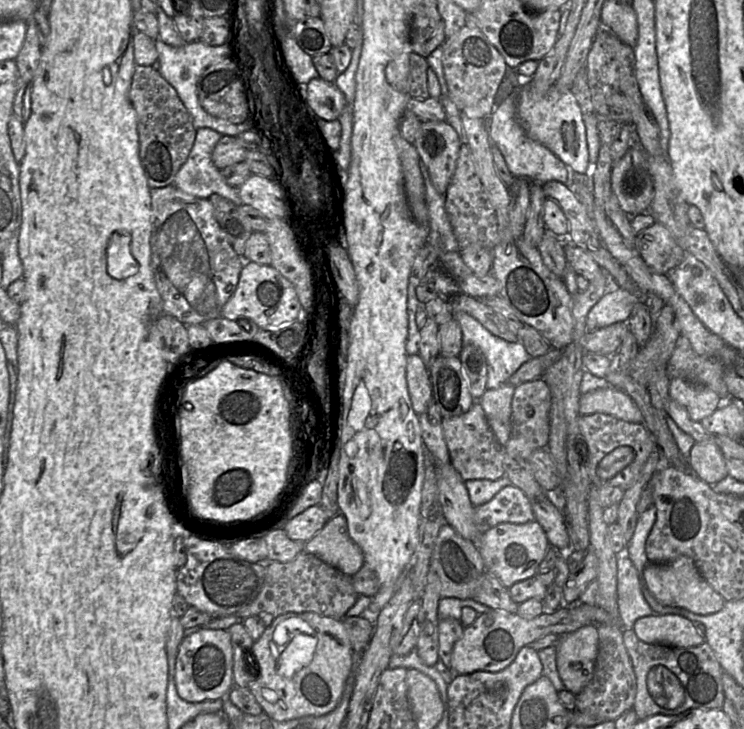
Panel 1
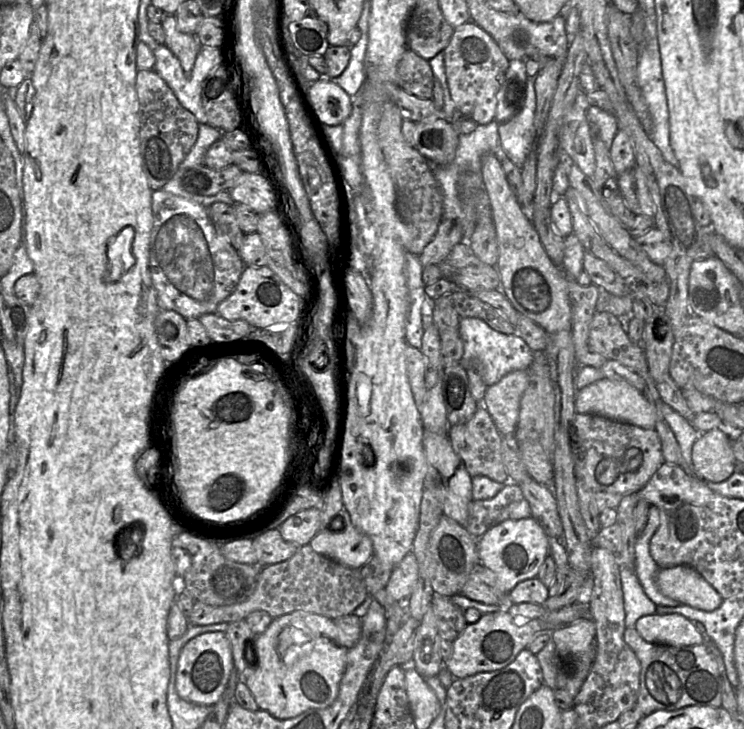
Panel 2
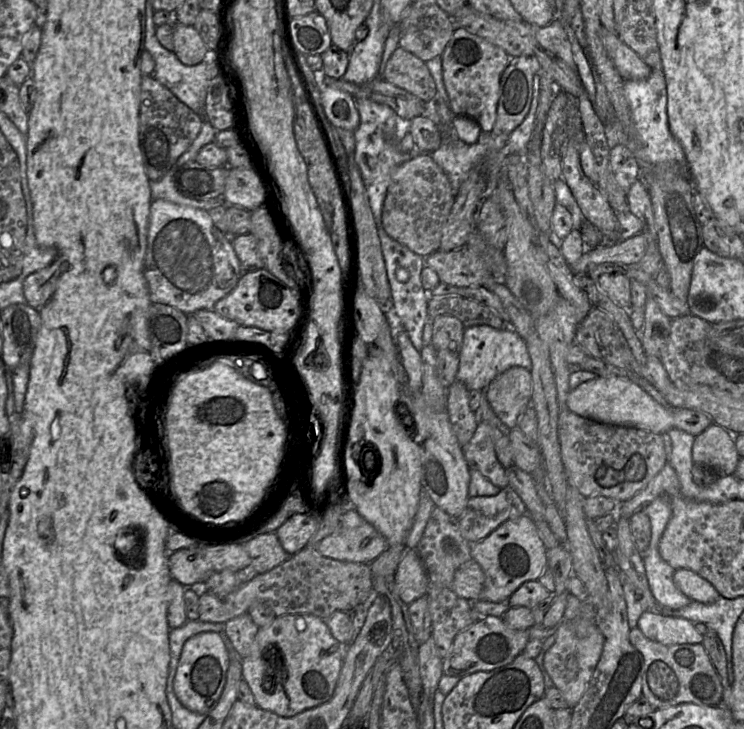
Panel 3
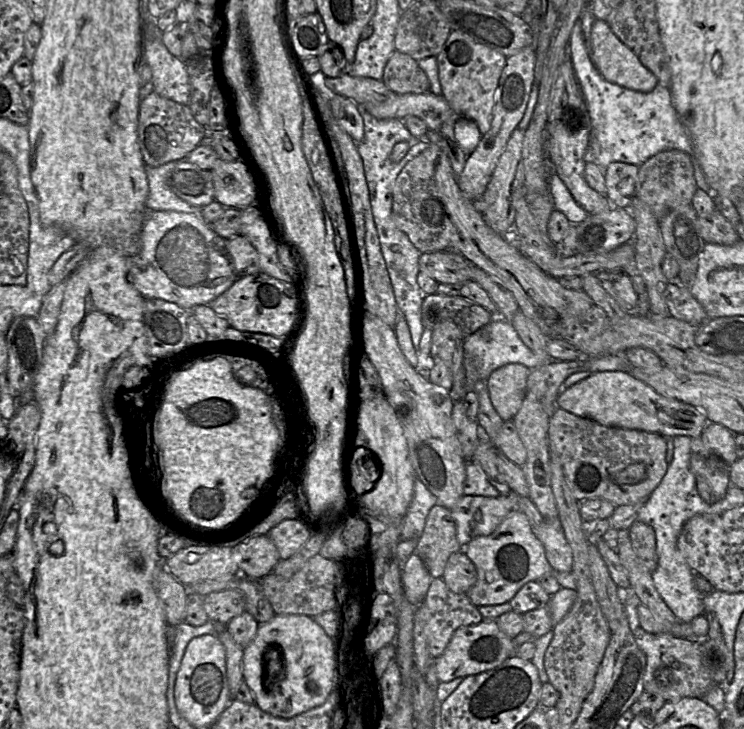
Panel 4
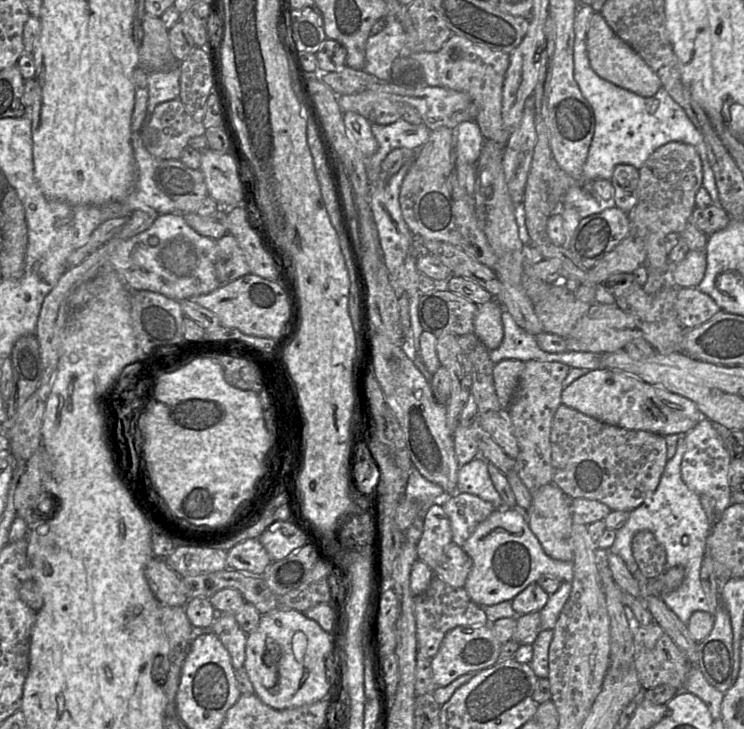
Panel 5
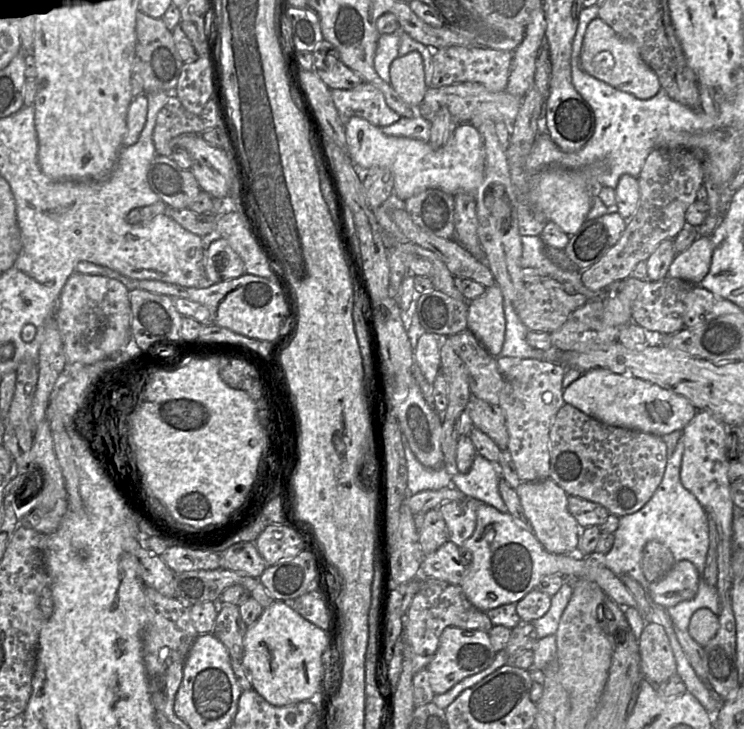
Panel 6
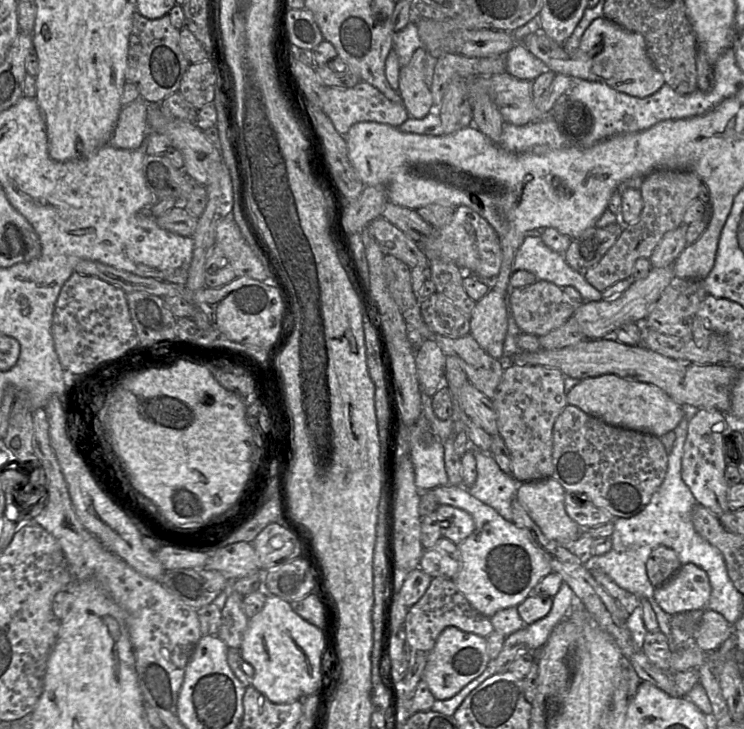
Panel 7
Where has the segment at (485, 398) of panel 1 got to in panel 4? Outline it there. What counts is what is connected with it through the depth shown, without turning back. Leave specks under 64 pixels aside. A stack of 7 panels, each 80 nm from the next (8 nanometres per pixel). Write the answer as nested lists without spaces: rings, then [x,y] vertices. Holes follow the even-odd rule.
[[[508,363],[494,370],[487,379],[491,402],[503,421],[513,421],[526,394],[531,369]]]

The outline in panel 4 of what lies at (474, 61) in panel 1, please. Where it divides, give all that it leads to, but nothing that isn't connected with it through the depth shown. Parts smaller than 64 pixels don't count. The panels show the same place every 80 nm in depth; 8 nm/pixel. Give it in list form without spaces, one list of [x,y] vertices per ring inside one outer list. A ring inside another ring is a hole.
[[[452,30],[437,55],[442,95],[458,115],[473,120],[483,135],[491,128],[495,91],[506,60],[502,53],[476,42],[459,30]]]

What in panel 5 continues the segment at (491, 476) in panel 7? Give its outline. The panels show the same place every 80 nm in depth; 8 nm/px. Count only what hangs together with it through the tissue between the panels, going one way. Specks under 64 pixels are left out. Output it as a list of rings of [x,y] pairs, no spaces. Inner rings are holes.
[[[478,455],[458,470],[457,492],[478,496],[496,508],[509,508],[496,491],[488,472],[488,462]]]

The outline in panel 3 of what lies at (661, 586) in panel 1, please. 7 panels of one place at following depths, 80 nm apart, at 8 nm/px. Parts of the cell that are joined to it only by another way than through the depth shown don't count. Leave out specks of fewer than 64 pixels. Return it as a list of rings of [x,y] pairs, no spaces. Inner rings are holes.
[[[677,569],[673,580],[691,601],[707,604],[716,601],[720,596],[709,581],[690,569]]]

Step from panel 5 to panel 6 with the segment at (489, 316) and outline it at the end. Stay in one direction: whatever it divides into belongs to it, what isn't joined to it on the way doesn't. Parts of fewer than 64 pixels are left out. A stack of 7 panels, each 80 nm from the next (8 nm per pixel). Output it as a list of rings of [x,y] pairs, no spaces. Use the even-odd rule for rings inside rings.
[[[496,283],[486,288],[482,296],[469,302],[467,321],[468,329],[496,357],[502,350],[506,332],[504,297]]]

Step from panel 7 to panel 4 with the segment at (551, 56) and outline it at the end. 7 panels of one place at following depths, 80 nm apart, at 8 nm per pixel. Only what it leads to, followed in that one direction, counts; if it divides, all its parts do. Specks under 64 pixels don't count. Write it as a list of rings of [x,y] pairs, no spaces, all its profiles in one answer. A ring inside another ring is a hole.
[[[595,19],[591,29],[592,62],[603,78],[622,87],[647,93],[658,84],[656,76],[645,67],[638,56],[613,32],[609,24]]]

